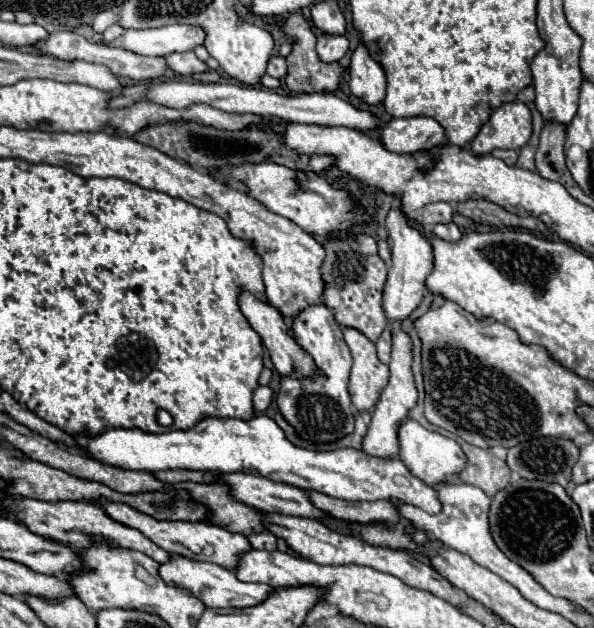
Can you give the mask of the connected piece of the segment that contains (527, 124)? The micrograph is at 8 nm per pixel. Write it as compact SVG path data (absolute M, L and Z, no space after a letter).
M523 102L499 106L489 122L471 142L471 152L477 156L491 154L495 148L519 150L531 136L531 112Z

